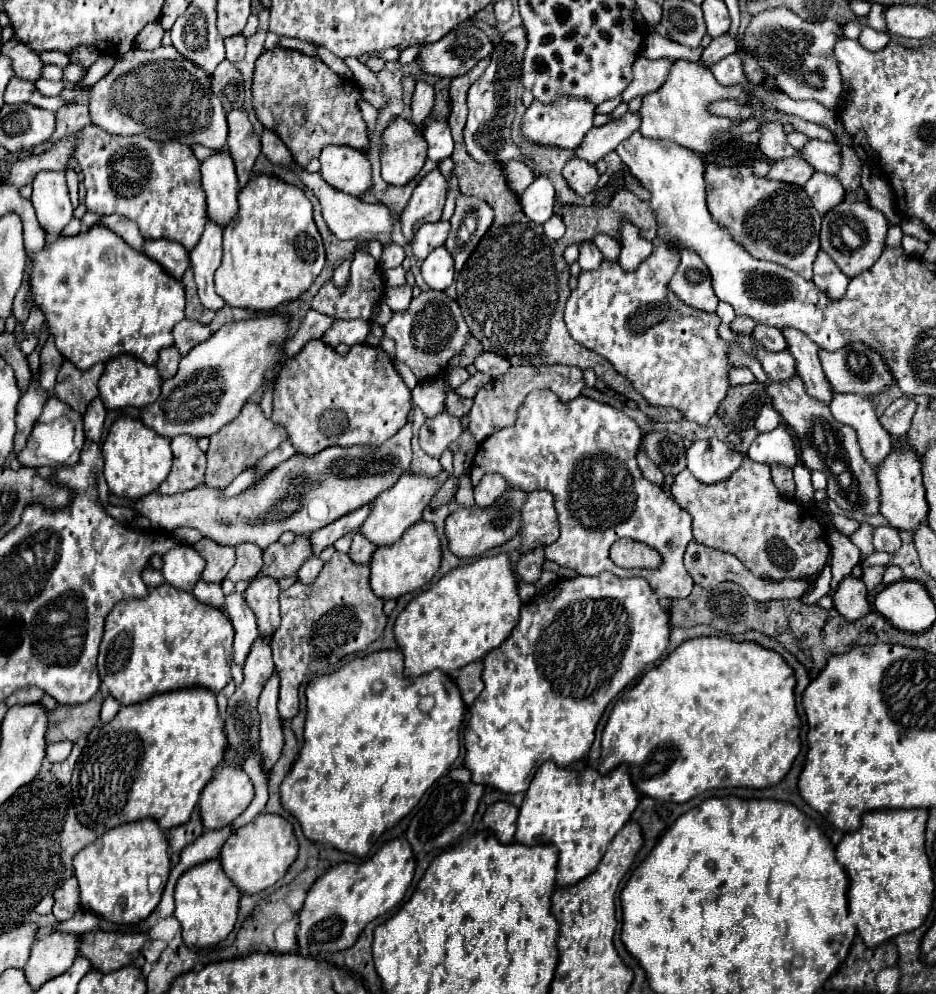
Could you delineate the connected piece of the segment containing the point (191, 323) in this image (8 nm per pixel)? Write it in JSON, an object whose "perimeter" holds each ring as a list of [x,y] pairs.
{"perimeter":[[[182,320],[182,322],[178,322],[174,326],[172,334],[174,334],[174,346],[180,350],[182,356],[186,356],[196,344],[206,342],[212,336],[210,326],[208,324],[200,324],[196,320]]]}

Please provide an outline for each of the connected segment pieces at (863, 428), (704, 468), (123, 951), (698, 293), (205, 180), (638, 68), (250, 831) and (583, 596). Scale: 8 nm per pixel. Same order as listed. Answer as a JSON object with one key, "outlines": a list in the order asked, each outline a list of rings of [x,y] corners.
{"outlines":[[[[834,394],[830,412],[842,424],[852,426],[858,432],[858,442],[864,458],[876,468],[892,448],[892,436],[880,426],[876,416],[876,402],[870,396]]],[[[710,438],[694,442],[688,448],[686,458],[688,458],[688,470],[700,482],[716,484],[728,480],[728,476],[732,476],[732,472],[736,472],[740,464],[746,460],[746,454],[728,448],[718,438]]],[[[90,932],[82,936],[80,956],[86,956],[92,962],[92,968],[100,972],[114,972],[136,960],[150,940],[148,934],[130,934],[130,932]]],[[[676,248],[680,256],[680,264],[676,274],[670,280],[670,288],[684,304],[692,308],[700,308],[706,312],[714,312],[718,304],[718,296],[712,288],[712,278],[708,276],[708,266],[696,252],[690,248]]],[[[214,152],[202,162],[202,188],[208,202],[208,218],[226,226],[238,212],[238,180],[228,152]]],[[[636,58],[636,64],[632,64],[632,84],[622,92],[622,100],[630,102],[634,96],[646,96],[650,92],[656,92],[660,84],[668,78],[668,72],[672,68],[674,60],[670,58]]],[[[260,814],[254,822],[242,826],[226,840],[220,852],[220,862],[224,872],[240,888],[240,892],[258,894],[282,880],[296,856],[298,840],[294,834],[294,826],[278,814]]],[[[602,572],[596,576],[576,576],[572,580],[562,580],[558,584],[554,584],[546,594],[540,594],[536,598],[532,598],[530,602],[526,602],[522,606],[520,612],[520,622],[516,624],[516,628],[512,630],[512,634],[492,652],[488,652],[482,660],[484,664],[484,690],[478,696],[478,700],[474,702],[474,706],[468,710],[468,724],[466,724],[466,732],[464,732],[464,740],[466,740],[466,766],[472,772],[472,780],[476,784],[486,784],[492,788],[498,788],[502,792],[508,794],[516,794],[516,792],[524,792],[528,790],[528,784],[532,782],[532,776],[538,768],[540,762],[552,760],[558,766],[568,766],[580,758],[584,758],[584,754],[588,754],[592,742],[594,742],[594,732],[596,732],[596,724],[600,722],[606,706],[616,698],[616,694],[620,690],[624,690],[634,678],[638,678],[648,666],[652,666],[660,654],[666,650],[668,646],[668,638],[670,638],[672,626],[670,626],[670,616],[668,612],[660,606],[658,596],[652,592],[650,584],[640,580],[640,578],[618,578],[612,572]]]]}

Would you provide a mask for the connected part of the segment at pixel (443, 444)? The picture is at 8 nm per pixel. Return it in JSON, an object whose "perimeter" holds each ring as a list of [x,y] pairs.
{"perimeter":[[[442,412],[430,420],[426,420],[420,428],[420,446],[428,456],[440,458],[444,450],[450,448],[452,442],[458,440],[462,434],[460,418]]]}

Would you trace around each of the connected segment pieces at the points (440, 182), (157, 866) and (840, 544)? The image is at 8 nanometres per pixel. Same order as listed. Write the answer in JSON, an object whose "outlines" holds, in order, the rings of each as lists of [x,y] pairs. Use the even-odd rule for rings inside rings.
{"outlines":[[[[434,168],[428,172],[418,186],[414,188],[414,194],[404,208],[404,216],[400,216],[402,234],[408,242],[412,242],[412,236],[418,232],[418,228],[424,222],[436,222],[442,216],[442,208],[446,202],[446,178],[444,174]]],[[[152,818],[120,824],[104,832],[96,842],[88,844],[74,856],[74,874],[80,884],[82,908],[116,926],[128,926],[146,920],[160,902],[160,890],[152,894],[148,890],[148,878],[158,874],[164,882],[168,880],[168,848],[166,832]]],[[[838,530],[833,532],[828,537],[830,546],[830,568],[832,572],[831,591],[832,595],[838,584],[846,577],[850,576],[852,568],[860,562],[860,558],[856,556],[856,546],[852,544],[848,536],[840,534]]]]}

